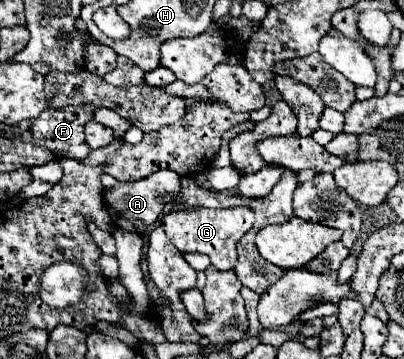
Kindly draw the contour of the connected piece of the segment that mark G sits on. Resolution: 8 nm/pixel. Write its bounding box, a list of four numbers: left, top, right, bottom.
[162,207,254,271]

